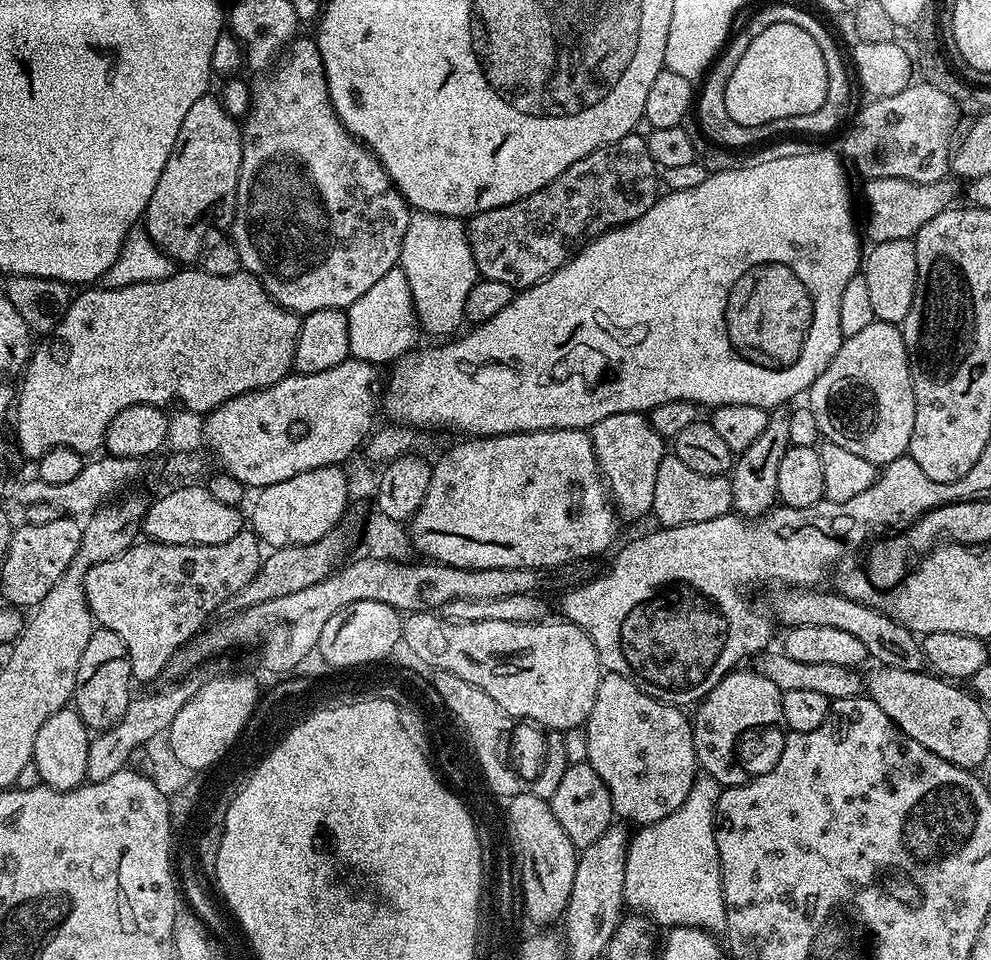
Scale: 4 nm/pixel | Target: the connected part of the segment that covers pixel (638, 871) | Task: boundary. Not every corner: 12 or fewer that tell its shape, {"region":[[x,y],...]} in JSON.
{"region":[[715,780],[629,839],[627,907],[720,932]]}

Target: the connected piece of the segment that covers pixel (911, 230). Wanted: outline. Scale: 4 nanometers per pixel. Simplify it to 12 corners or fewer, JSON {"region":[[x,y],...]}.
{"region":[[952,178],[863,182],[872,244],[912,240],[957,203]]}

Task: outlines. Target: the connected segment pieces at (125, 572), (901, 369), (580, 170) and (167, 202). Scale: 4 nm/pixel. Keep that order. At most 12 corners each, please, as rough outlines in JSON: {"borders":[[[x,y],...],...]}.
{"borders":[[[251,530],[144,538],[90,566],[93,621],[133,681],[165,675],[254,574]],[[903,331],[844,337],[806,407],[827,443],[905,455],[916,403]],[[635,134],[466,227],[513,290],[556,273],[661,192]],[[205,94],[142,217],[173,262],[236,217],[237,117]]]}

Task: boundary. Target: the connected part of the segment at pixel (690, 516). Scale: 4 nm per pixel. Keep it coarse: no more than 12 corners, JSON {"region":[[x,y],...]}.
{"region":[[658,462],[651,515],[663,527],[732,511],[728,476]]}

